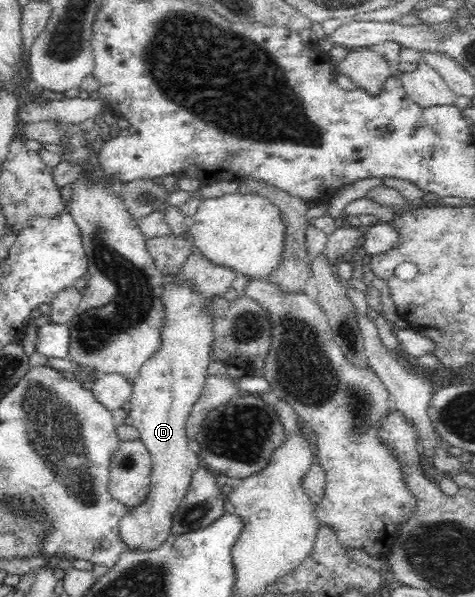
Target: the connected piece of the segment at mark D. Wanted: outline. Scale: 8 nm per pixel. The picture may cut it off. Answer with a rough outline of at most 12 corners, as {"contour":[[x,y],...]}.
{"contour":[[164,278],[160,346],[127,404],[151,489],[119,524],[126,548],[171,537],[203,464],[186,425],[214,352],[214,302]]}

